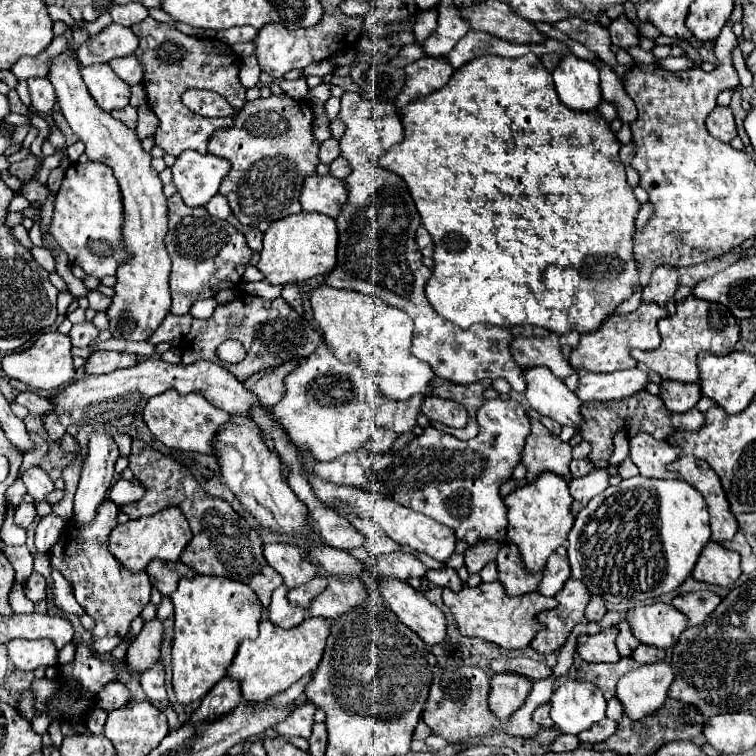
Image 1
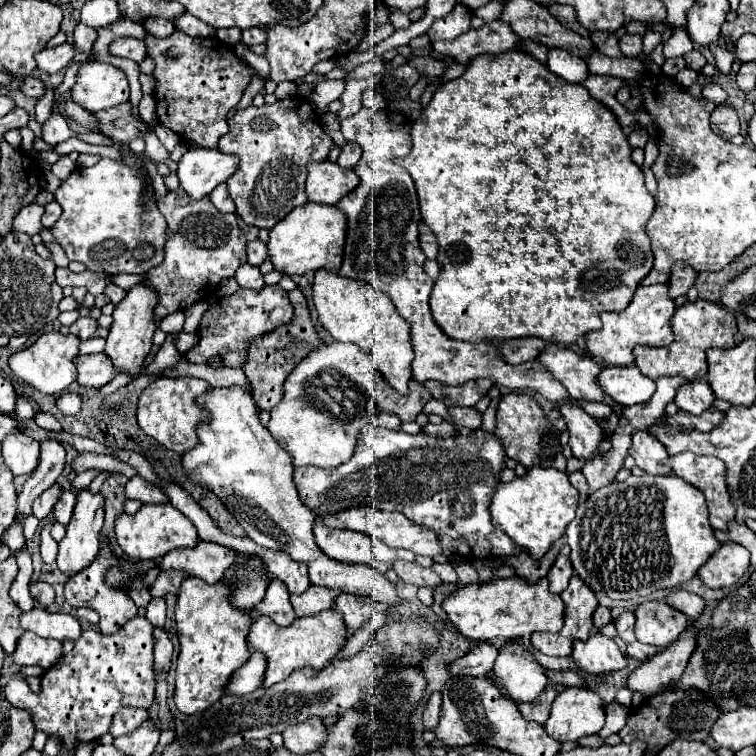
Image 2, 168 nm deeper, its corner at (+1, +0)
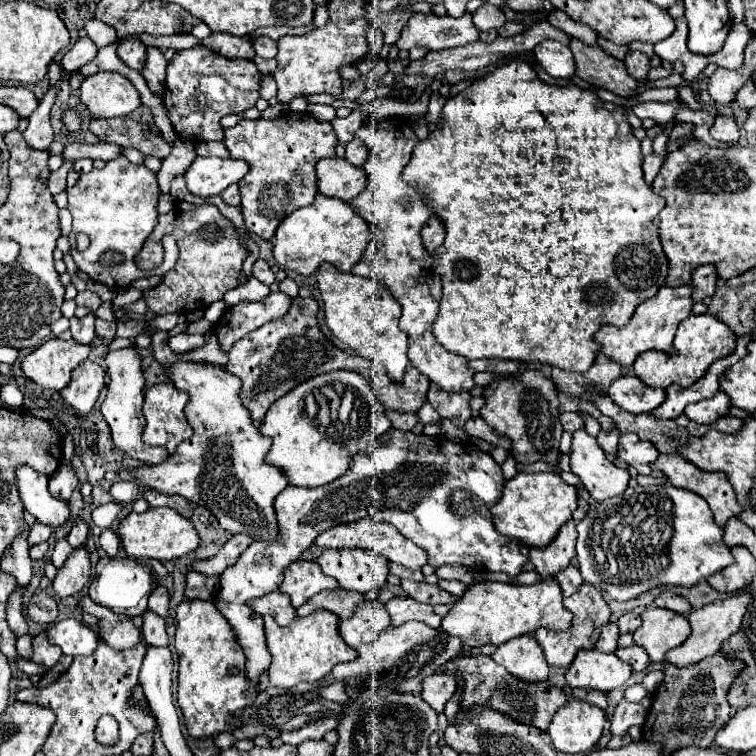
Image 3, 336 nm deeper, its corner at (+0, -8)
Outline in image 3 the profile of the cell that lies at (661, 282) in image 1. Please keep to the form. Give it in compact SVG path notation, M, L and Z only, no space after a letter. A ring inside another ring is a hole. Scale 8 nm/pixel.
M699 266L693 270L691 274L691 284L693 284L693 296L691 300L701 302L707 296L713 296L715 290L715 270L713 266Z

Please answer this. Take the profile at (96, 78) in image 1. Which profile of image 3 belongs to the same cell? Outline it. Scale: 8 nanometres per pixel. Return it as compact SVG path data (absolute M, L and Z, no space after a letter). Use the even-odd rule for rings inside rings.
M97 72L81 82L79 98L91 118L113 118L131 114L139 104L135 86L117 72Z

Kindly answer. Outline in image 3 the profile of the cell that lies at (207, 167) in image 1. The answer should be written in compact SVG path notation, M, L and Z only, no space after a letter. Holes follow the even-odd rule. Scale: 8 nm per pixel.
M197 156L185 172L187 188L199 198L217 196L229 184L239 182L247 174L249 166L243 160L223 158L201 158Z

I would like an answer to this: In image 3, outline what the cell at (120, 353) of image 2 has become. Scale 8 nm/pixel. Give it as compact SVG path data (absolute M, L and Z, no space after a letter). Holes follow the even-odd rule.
M127 346L115 352L109 352L105 356L105 366L107 366L107 376L109 376L109 386L107 386L107 398L101 406L101 414L107 420L111 434L113 434L113 442L119 450L123 450L125 454L147 462L151 466L165 462L169 452L165 448L157 448L157 446L147 446L141 438L143 426L145 426L145 418L141 412L141 404L143 404L143 388L145 388L145 378L143 378L143 370L141 370L141 356L137 352L137 346Z

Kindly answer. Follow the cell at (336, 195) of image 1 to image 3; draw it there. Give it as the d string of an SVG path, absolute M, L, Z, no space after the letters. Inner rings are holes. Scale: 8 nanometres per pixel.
M323 158L317 162L317 192L351 202L367 186L365 170L343 158Z

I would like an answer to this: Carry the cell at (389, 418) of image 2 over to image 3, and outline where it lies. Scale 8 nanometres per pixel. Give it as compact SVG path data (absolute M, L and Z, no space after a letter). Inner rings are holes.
M387 410L387 416L391 418L391 424L403 432L413 430L413 426L417 424L417 414L399 414L393 410Z

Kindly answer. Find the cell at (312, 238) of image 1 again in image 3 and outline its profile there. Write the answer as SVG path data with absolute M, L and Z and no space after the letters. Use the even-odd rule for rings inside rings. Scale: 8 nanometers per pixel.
M319 196L309 208L295 210L281 222L275 232L275 262L281 270L291 270L301 276L311 276L323 262L333 264L341 272L349 272L353 264L361 258L365 246L369 244L369 224L355 214L355 210L345 204L337 202L337 198Z

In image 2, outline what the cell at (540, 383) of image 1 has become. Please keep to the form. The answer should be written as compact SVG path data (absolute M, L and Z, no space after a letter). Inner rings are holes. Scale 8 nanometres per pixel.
M560 402L558 408L562 410L562 416L568 424L572 454L576 458L588 458L588 460L600 456L602 452L598 450L598 446L606 436L602 428L598 426L598 422L592 420L582 408L566 406L564 402Z

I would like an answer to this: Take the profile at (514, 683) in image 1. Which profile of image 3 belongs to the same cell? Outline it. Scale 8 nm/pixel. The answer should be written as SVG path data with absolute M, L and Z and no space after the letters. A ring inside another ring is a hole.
M521 636L513 642L507 642L505 646L499 646L491 658L523 682L547 680L549 664L533 636Z

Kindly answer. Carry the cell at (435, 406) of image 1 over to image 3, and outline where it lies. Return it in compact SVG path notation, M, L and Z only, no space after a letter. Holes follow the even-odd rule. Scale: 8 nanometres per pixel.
M479 416L479 418L471 418L471 420L467 420L465 426L463 426L463 430L465 430L469 436L479 436L479 438L491 442L493 446L503 446L503 448L509 450L509 440L505 440L505 438L497 438L497 434L493 434L493 428L491 428L481 416Z

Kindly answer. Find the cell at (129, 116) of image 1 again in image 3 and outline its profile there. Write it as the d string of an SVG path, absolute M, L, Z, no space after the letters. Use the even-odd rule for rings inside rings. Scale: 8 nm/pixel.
M143 104L127 116L107 118L107 120L91 120L89 130L101 142L135 148L143 154L151 154L161 160L165 156L169 156L169 152L171 152L171 146L163 140L159 128L153 122L151 110Z

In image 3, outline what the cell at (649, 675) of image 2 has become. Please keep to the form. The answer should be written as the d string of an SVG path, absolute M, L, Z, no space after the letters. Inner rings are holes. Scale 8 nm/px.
M743 594L743 596L733 596L733 598L721 600L721 602L711 602L709 606L703 606L703 608L695 608L687 616L687 620L691 624L691 636L681 646L667 652L665 664L673 664L677 668L687 668L687 666L691 666L695 662L701 662L707 656L713 656L721 648L723 640L739 630L741 618L743 618L747 606L751 604L751 600L753 598L749 594Z

